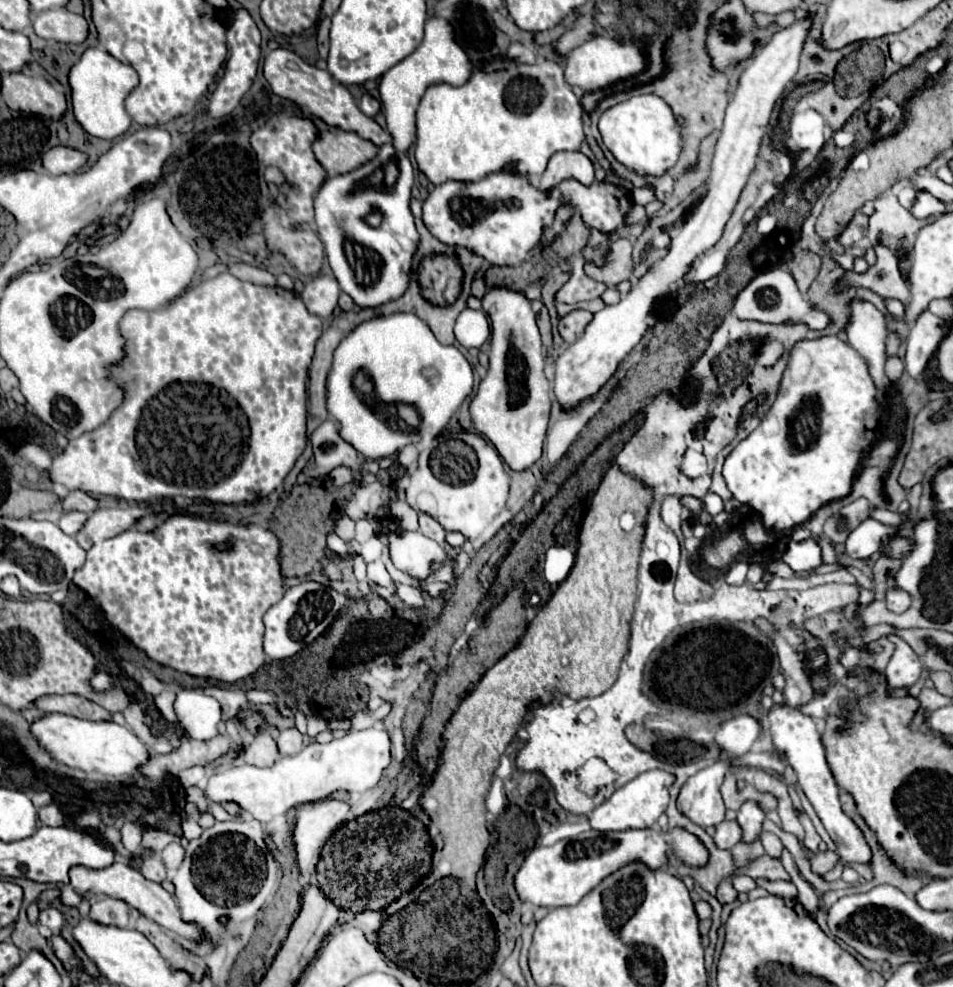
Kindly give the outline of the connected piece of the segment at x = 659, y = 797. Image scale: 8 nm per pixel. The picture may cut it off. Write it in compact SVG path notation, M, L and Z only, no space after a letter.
M647 771L617 789L605 803L595 807L589 815L589 825L595 831L627 831L653 827L661 813L665 813L669 803L669 787L673 783L673 775L665 771Z

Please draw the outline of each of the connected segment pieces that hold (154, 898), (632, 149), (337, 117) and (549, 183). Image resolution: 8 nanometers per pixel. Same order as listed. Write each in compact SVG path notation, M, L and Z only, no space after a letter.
M117 861L111 867L105 867L101 871L93 871L87 867L73 867L69 871L71 883L61 887L61 901L69 907L75 907L81 903L81 899L91 899L95 895L109 895L109 897L117 897L127 901L131 907L139 909L145 917L153 919L155 923L159 923L161 927L175 931L179 937L183 937L189 943L201 943L201 939L205 939L201 927L197 927L197 923L185 923L181 919L181 911L177 907L177 901L155 881L145 879L139 871L135 871L133 867L129 867L125 861Z
M639 95L629 101L613 105L603 113L599 121L599 131L603 143L613 153L613 157L643 177L661 177L669 171L681 153L681 135L677 119L671 107L657 95Z
M287 49L271 51L265 57L263 71L265 71L265 79L269 81L273 93L277 93L283 99L289 99L289 101L297 103L301 109L305 109L307 113L319 117L323 123L327 123L331 127L339 127L343 131L353 131L353 133L361 135L363 139L369 139L377 147L393 141L393 137L389 135L387 129L383 129L375 119L367 117L357 107L353 95L349 93L349 89L345 85L333 83L333 77L329 75L329 71L317 69L313 65L307 65L301 57L297 57L295 53L287 51Z
M559 151L549 159L549 165L539 179L537 189L549 191L565 179L577 179L579 183L589 187L593 183L593 163L579 151L577 153Z

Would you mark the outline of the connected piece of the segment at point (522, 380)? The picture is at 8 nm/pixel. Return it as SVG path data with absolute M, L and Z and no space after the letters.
M493 287L481 299L491 319L489 369L469 405L473 427L489 439L513 471L525 471L541 459L551 413L551 385L543 373L543 343L531 301L521 291Z

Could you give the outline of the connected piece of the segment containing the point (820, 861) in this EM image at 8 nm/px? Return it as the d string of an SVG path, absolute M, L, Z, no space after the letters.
M826 850L825 853L817 853L813 859L811 859L811 871L813 873L827 873L827 871L831 871L835 865L837 865L837 861L839 861L839 857L837 857L837 853L831 850Z

